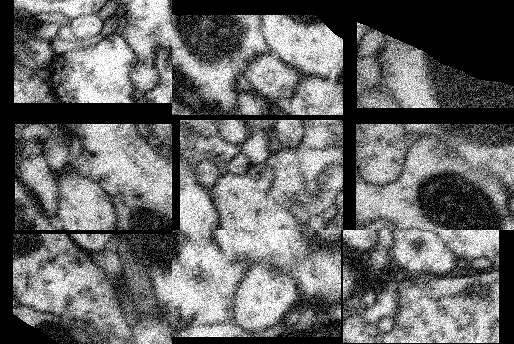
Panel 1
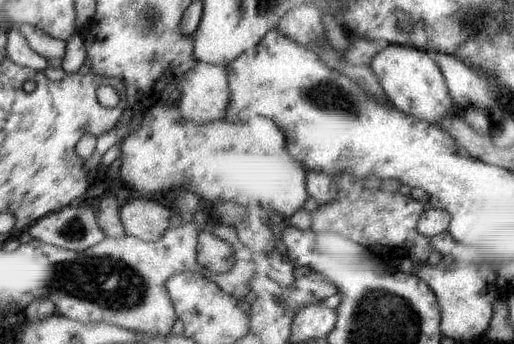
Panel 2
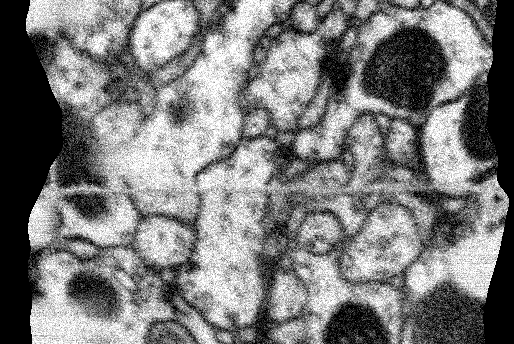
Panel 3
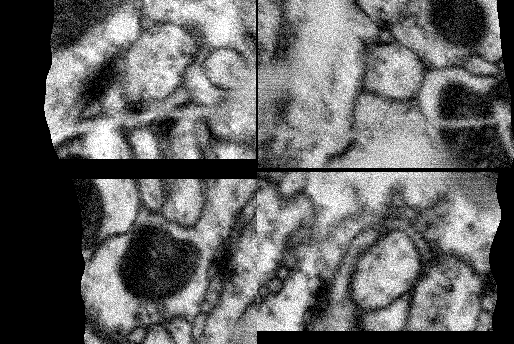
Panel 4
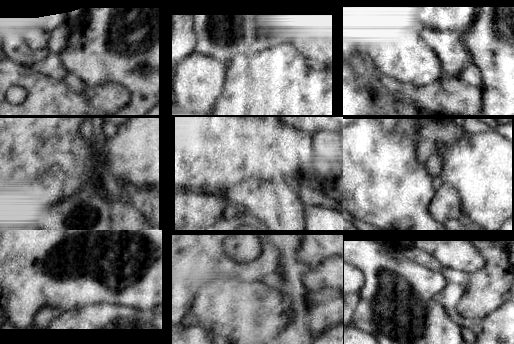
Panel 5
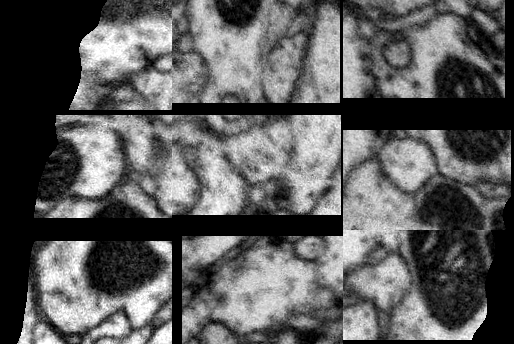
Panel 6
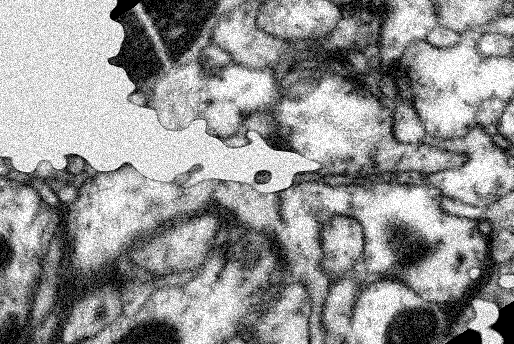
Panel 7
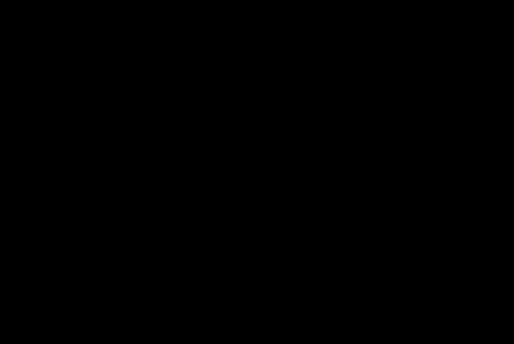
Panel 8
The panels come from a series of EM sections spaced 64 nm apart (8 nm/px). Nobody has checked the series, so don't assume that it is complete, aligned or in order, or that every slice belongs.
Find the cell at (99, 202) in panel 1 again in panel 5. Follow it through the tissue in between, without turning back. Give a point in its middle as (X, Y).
(403, 55)

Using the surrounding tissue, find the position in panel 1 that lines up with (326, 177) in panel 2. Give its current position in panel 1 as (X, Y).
(200, 185)

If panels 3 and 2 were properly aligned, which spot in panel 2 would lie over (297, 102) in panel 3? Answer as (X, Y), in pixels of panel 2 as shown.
(340, 226)

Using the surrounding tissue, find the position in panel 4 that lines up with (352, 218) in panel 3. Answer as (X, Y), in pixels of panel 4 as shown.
(197, 82)

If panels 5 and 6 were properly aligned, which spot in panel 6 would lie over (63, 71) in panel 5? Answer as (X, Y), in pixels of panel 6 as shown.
(442, 13)

